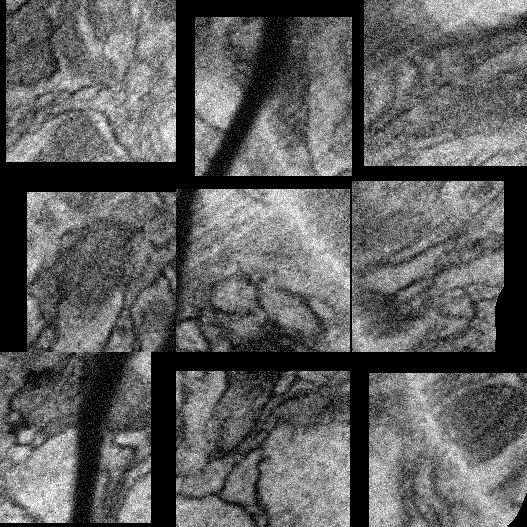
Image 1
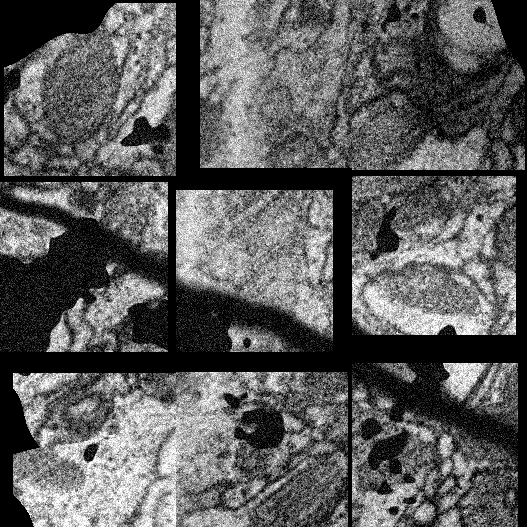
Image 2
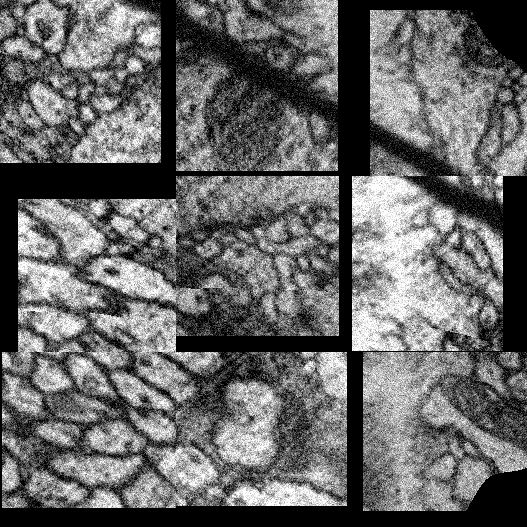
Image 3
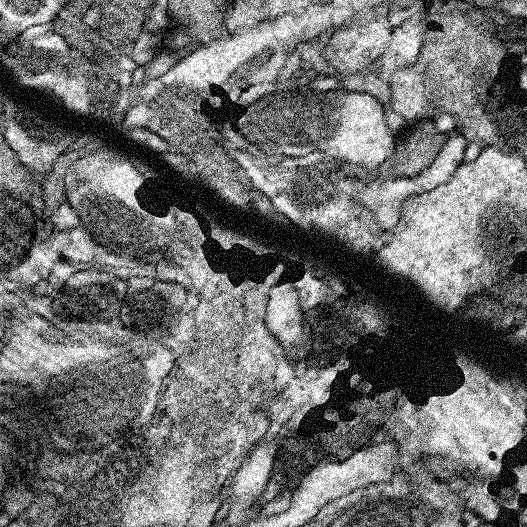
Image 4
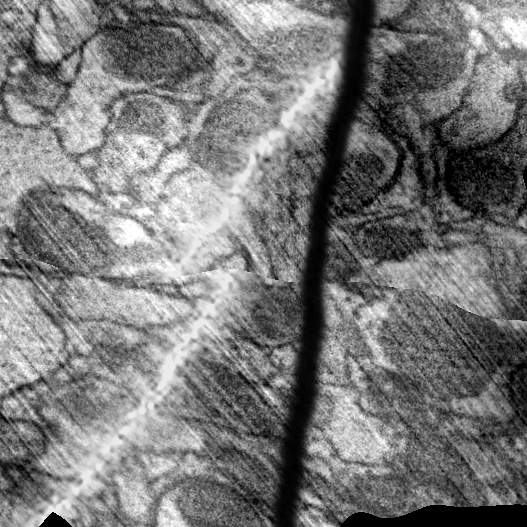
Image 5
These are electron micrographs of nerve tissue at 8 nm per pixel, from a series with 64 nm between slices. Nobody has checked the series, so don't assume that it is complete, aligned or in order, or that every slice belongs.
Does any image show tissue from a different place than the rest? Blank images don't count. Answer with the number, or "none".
3

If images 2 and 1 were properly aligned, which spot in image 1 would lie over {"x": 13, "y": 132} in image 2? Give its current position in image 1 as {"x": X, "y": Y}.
{"x": 455, "y": 516}

